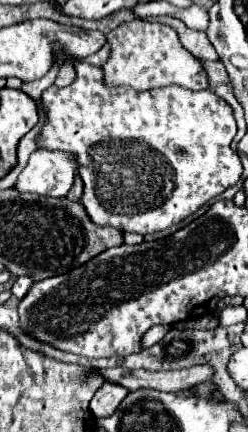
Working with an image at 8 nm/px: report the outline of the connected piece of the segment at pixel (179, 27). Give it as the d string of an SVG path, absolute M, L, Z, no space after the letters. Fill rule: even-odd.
M171 16L146 17L145 20L157 20L173 27L183 46L196 58L203 61L217 61L218 54L209 42L206 32L189 29L181 20Z

